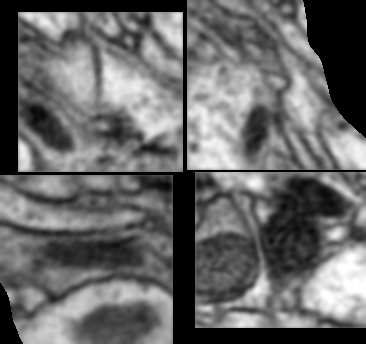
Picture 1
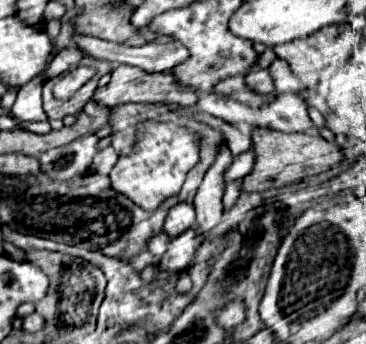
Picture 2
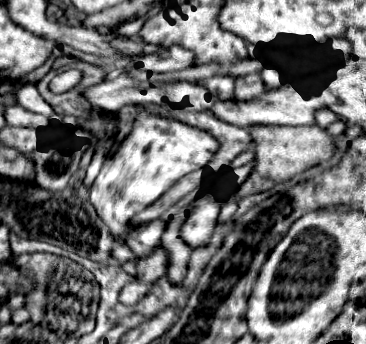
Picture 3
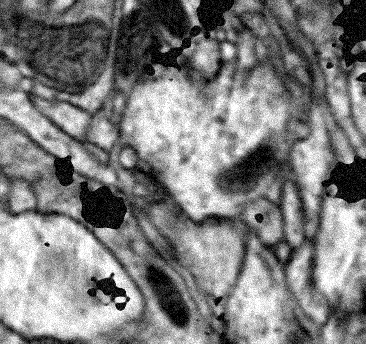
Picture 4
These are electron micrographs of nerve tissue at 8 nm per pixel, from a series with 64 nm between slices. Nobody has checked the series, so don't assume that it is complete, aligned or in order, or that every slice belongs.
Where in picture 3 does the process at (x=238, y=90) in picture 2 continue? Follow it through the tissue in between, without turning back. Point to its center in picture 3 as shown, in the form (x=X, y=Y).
(x=224, y=88)

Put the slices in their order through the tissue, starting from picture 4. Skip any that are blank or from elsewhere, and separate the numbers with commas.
4, 1, 3, 2

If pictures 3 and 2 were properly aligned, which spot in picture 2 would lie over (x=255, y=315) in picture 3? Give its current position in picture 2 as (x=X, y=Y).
(x=263, y=313)

